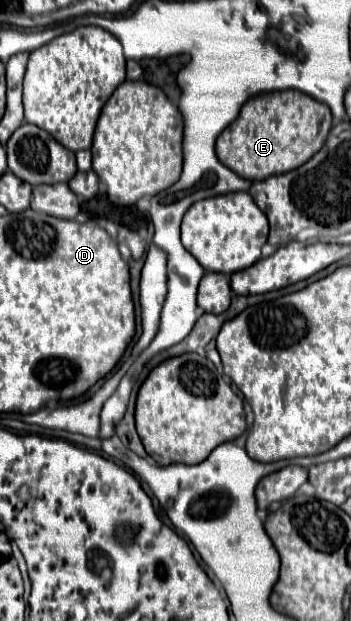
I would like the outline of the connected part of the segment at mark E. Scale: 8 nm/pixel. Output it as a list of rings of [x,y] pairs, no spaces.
[[[285,90],[259,94],[243,104],[239,118],[227,128],[229,132],[217,138],[217,158],[241,178],[265,180],[305,164],[321,150],[331,128],[333,114],[329,106],[303,92]]]

